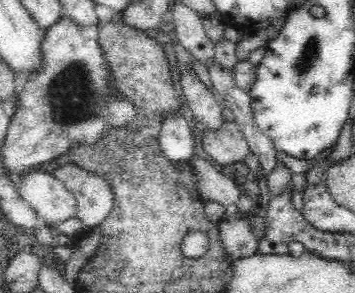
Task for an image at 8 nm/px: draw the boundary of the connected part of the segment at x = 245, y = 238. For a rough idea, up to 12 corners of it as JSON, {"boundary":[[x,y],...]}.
{"boundary":[[253,210],[222,216],[218,233],[233,261],[256,253]]}

